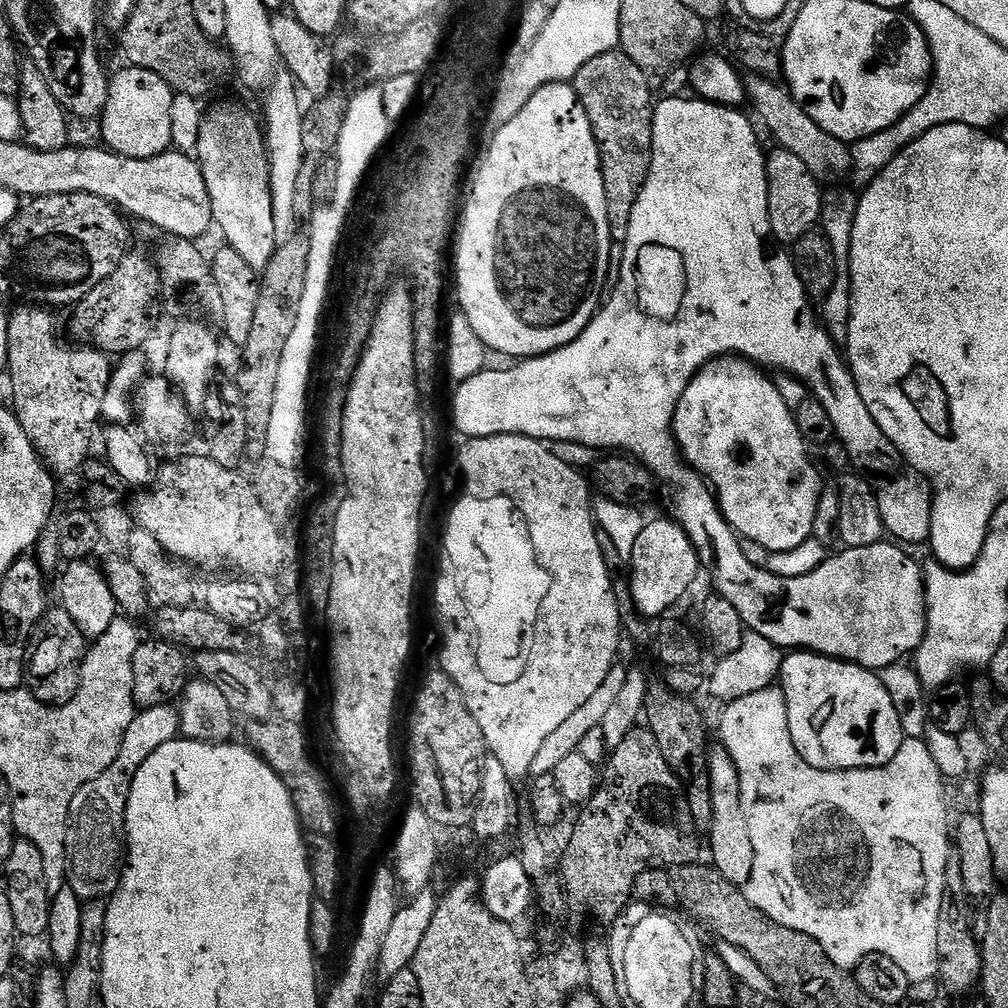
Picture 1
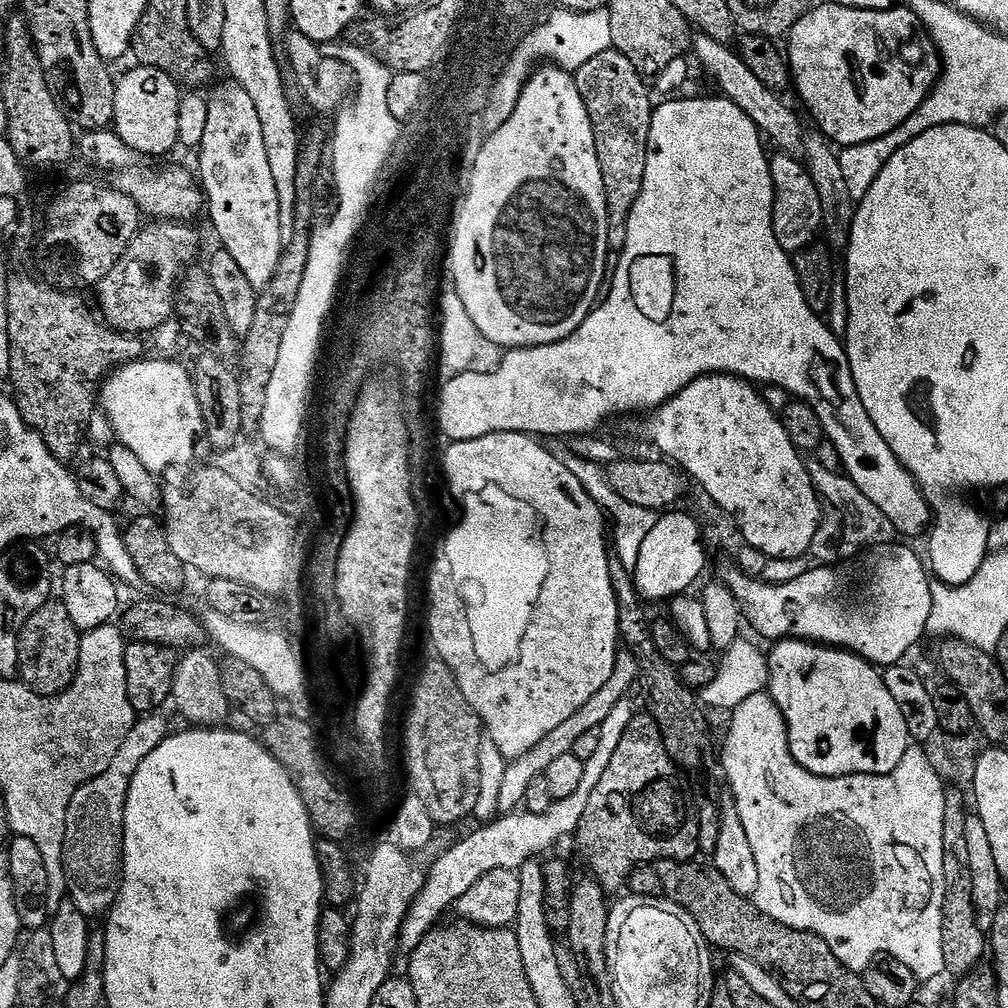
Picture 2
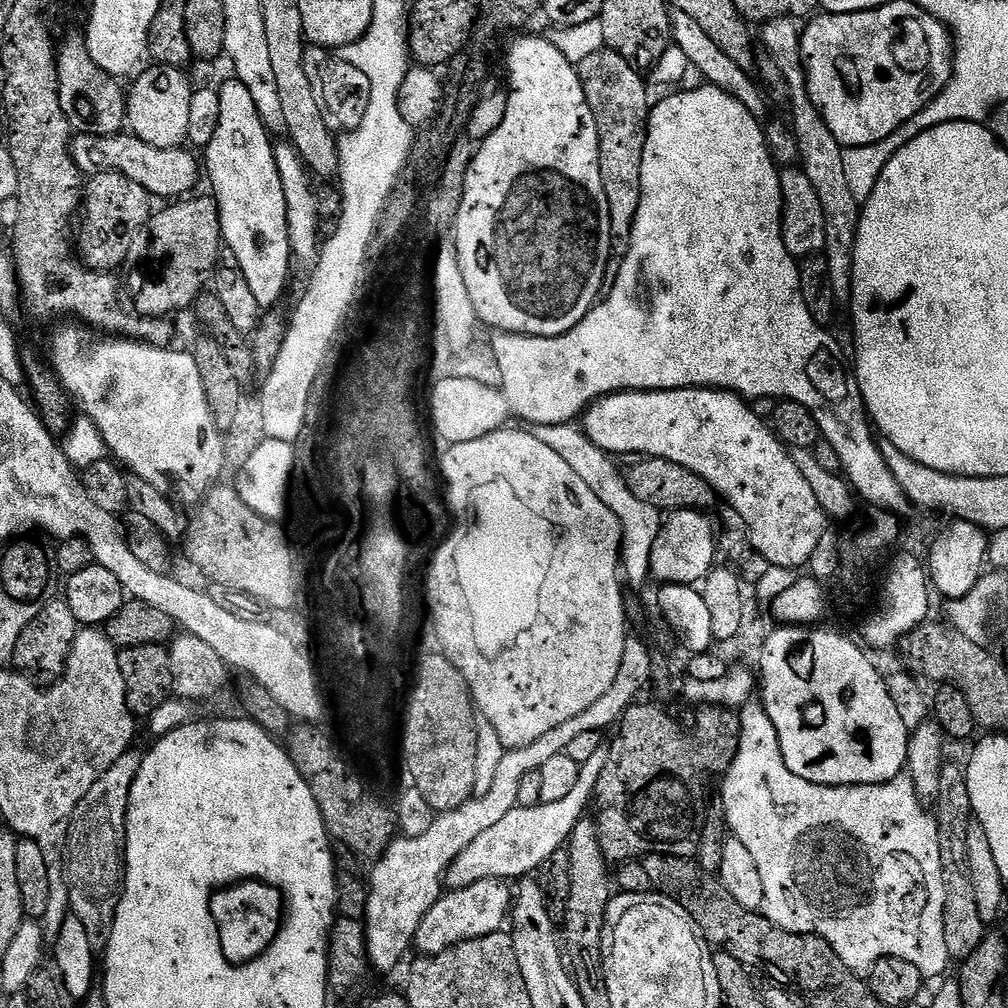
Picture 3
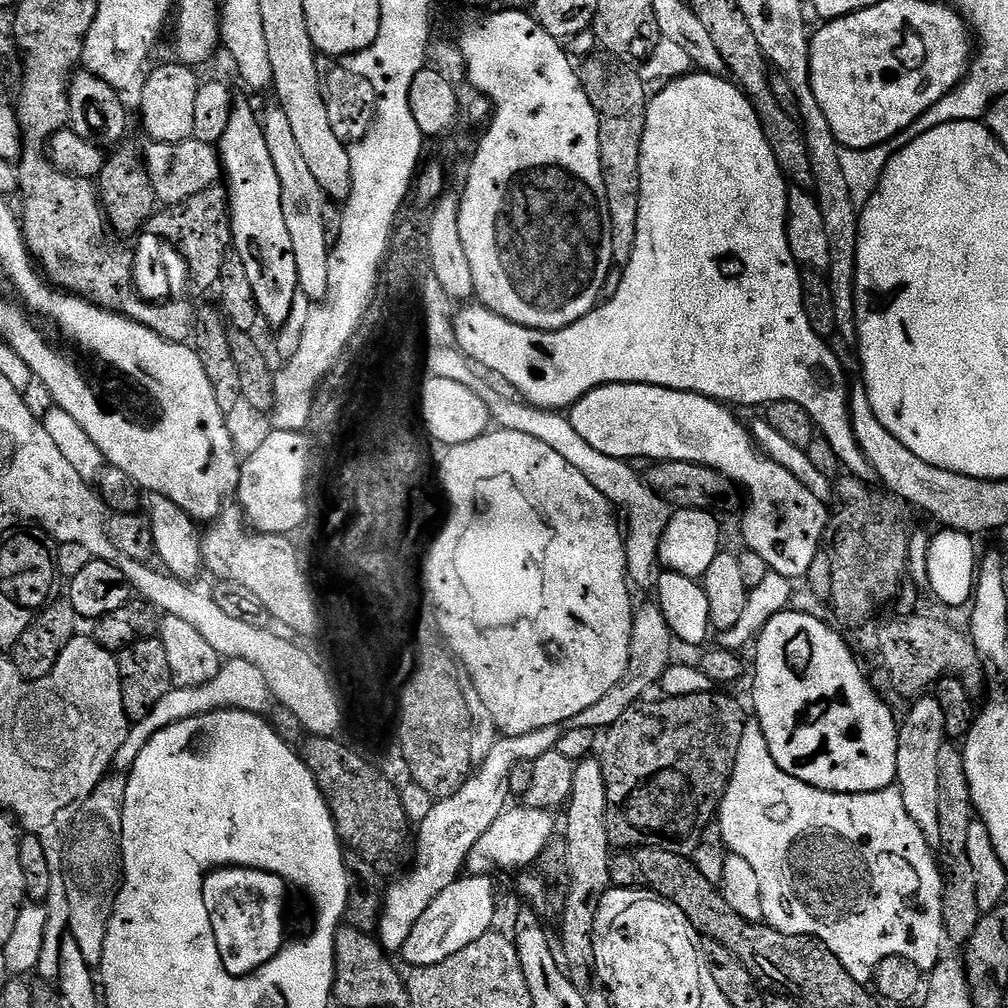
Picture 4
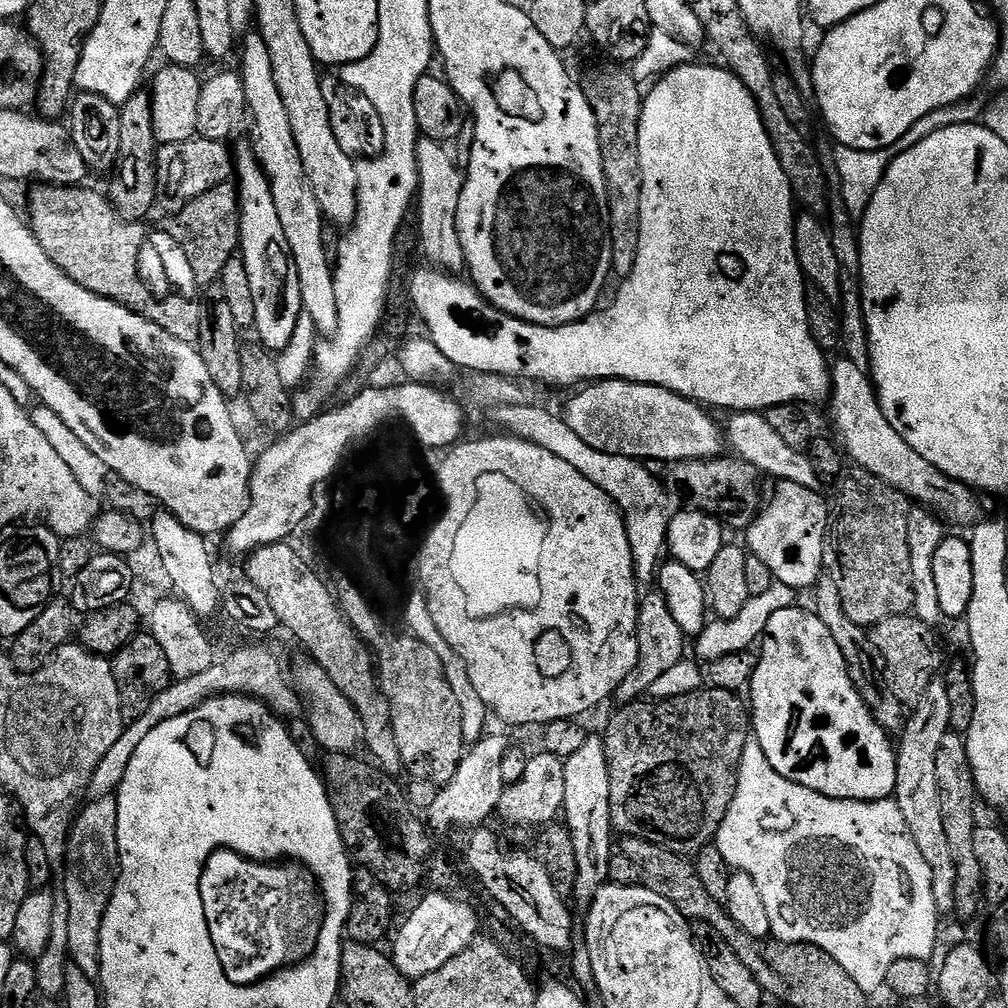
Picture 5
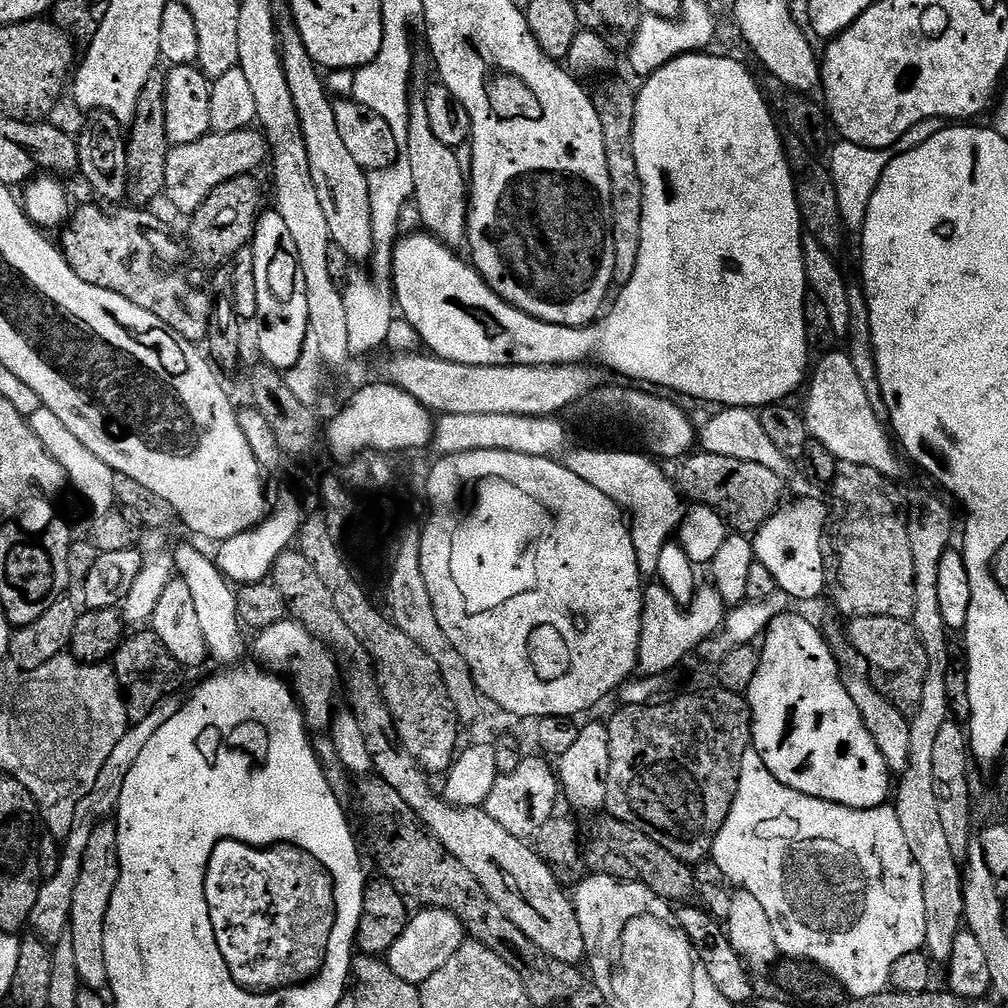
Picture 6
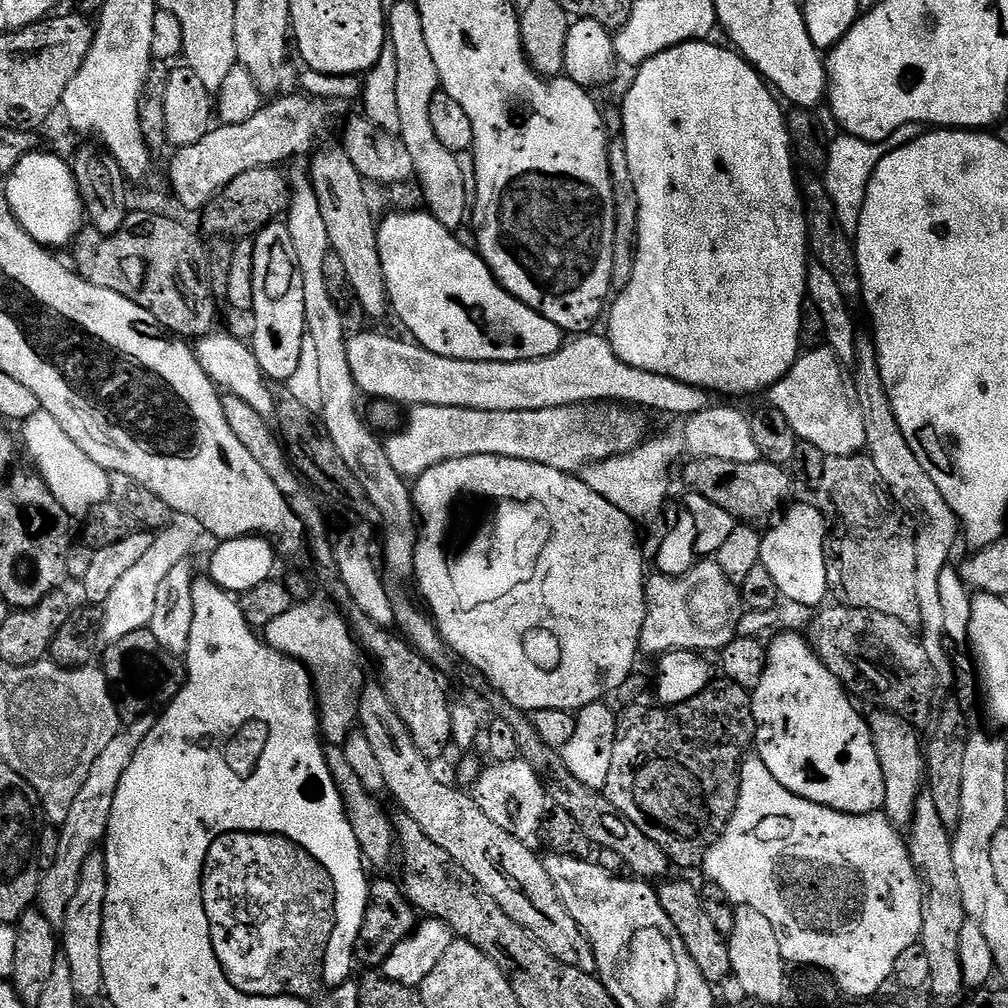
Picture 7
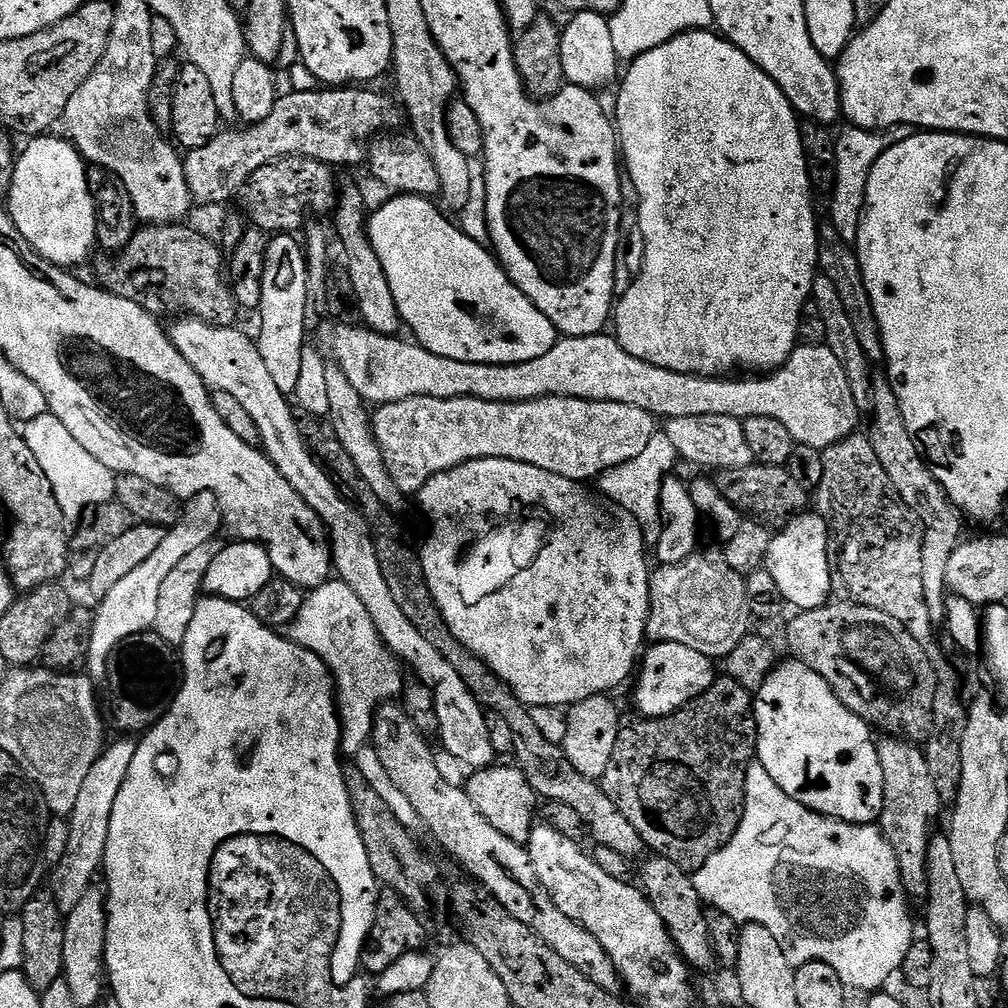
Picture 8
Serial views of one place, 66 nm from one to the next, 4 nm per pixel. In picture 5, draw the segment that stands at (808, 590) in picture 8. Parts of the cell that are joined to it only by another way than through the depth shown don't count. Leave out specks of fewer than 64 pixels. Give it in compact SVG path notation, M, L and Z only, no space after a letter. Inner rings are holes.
M789 480L775 485L772 501L765 503L756 521L747 528L747 547L751 555L770 566L775 583L797 590L815 589L824 568L824 535L828 529L829 505L824 504L815 487L803 488Z

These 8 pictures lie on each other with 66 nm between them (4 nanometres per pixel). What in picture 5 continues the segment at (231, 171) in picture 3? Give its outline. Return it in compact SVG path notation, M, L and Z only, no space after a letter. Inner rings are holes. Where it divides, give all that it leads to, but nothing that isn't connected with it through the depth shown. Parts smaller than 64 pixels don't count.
M251 143L235 145L234 180L240 198L238 252L246 262L246 274L250 274L250 290L254 290L254 332L260 335L257 336L259 343L269 352L279 354L286 346L290 346L290 338L294 338L298 318L304 311L302 282L298 280L296 260L286 242L286 230L282 230L282 221L278 219L278 206L274 206L274 194L268 175Z

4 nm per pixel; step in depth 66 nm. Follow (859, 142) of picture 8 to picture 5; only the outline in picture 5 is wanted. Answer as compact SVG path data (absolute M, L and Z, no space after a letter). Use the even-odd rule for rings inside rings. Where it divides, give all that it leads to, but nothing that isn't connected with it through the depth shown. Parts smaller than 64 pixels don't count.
M969 98L963 104L951 104L926 114L926 118L914 122L914 126L910 126L910 130L906 130L906 134L902 134L902 138L898 138L895 148L854 150L853 148L837 147L835 149L836 176L840 179L838 196L844 201L844 209L848 211L849 216L863 217L865 210L870 206L870 198L874 198L874 190L878 190L878 182L882 182L882 174L886 174L886 170L890 166L890 162L894 162L897 152L905 152L910 150L910 146L918 146L918 142L922 142L922 138L930 138L930 134L934 134L946 126L973 123L982 112L981 105L976 105L976 102L975 99Z

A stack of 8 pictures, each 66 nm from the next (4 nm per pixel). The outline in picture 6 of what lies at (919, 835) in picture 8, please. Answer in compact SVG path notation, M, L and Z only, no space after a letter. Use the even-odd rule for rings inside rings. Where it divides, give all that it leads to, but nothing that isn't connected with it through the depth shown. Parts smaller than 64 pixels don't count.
M851 646L843 647L837 647L835 654L837 662L840 663L840 677L846 686L846 694L850 694L854 706L858 706L858 714L862 714L862 722L866 726L866 730L870 730L870 738L874 738L889 773L902 774L907 770L910 762L909 717L905 715L900 705L891 704L874 686L872 676L868 673L866 658L862 658L858 654L858 650L854 650Z

